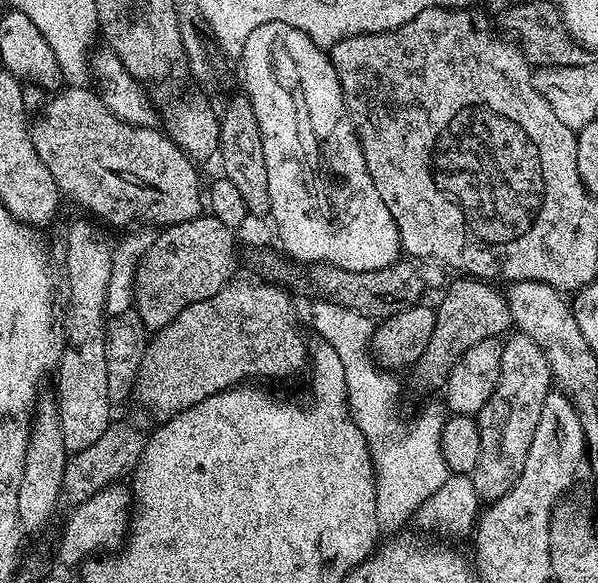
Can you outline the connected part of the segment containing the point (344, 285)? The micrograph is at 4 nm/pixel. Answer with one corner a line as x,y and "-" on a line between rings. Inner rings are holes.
396,261
385,265
385,269
376,271
350,271
335,267
331,263
317,263
310,268
311,287
320,296
332,303
345,305
345,309
353,309
361,313
361,317
372,321
382,321
401,313
405,309
416,306
423,295
423,279
416,264

